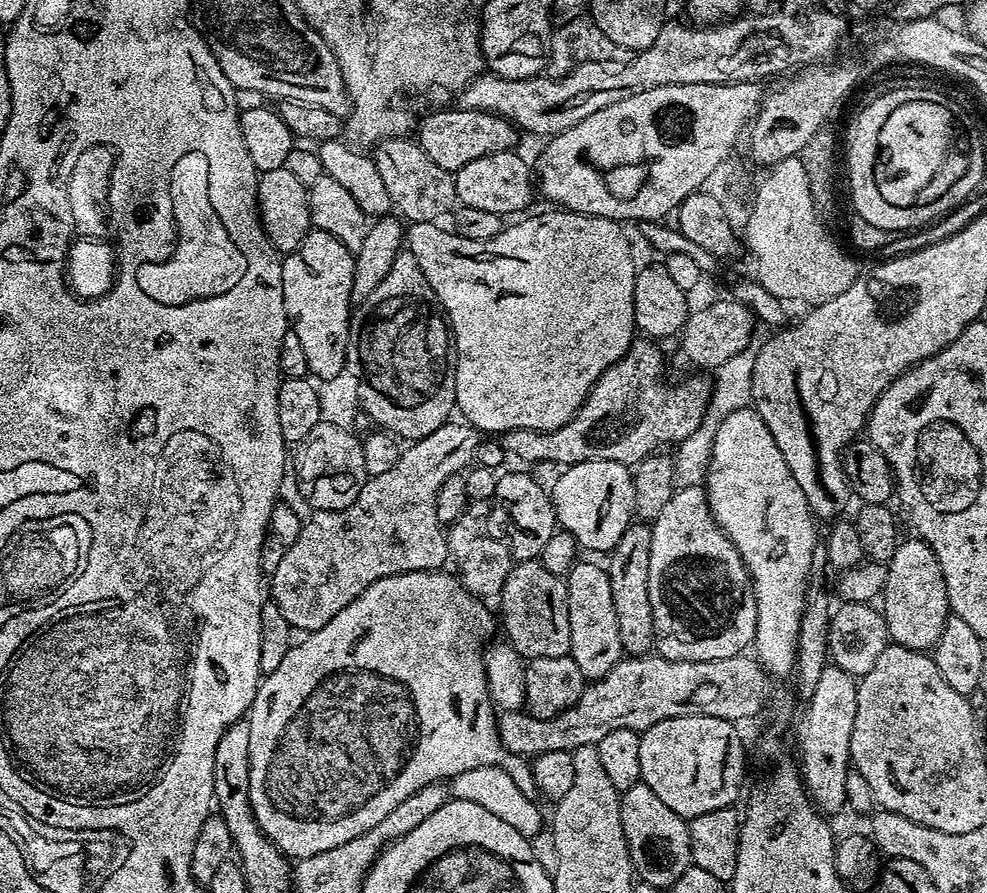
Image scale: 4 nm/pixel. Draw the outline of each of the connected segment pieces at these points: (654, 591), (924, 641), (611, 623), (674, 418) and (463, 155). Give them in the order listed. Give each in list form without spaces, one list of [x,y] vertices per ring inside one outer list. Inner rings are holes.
[[[703,487],[676,488],[662,512],[658,514],[656,520],[651,521],[652,537],[650,538],[650,610],[654,610],[654,634],[656,642],[655,651],[667,660],[685,660],[686,662],[710,662],[711,660],[721,660],[722,658],[734,658],[745,651],[744,648],[753,643],[756,639],[756,595],[752,589],[752,578],[748,574],[747,568],[737,567],[736,588],[732,585],[732,564],[740,564],[740,555],[735,546],[728,540],[728,535],[720,528],[720,524],[712,516],[712,508],[708,505],[708,494]]]
[[[901,539],[894,558],[887,565],[888,577],[882,593],[882,611],[891,643],[901,644],[915,652],[928,652],[935,649],[948,621],[948,595],[942,566],[938,566],[934,550],[925,540],[911,539]]]
[[[581,559],[569,570],[568,609],[570,610],[570,655],[578,662],[585,681],[601,680],[625,655],[622,638],[618,638],[618,617],[614,614],[614,590],[603,567]]]
[[[648,338],[633,339],[628,352],[617,364],[612,365],[593,385],[584,405],[579,408],[562,426],[552,432],[535,432],[519,428],[503,433],[504,451],[509,457],[517,456],[524,464],[560,464],[567,466],[587,460],[609,460],[619,464],[635,466],[647,456],[659,453],[663,444],[678,446],[704,421],[708,412],[708,400],[712,396],[713,381],[692,380],[685,388],[671,388],[664,384],[664,356],[660,353],[659,343]]]
[[[453,106],[441,112],[432,112],[424,121],[419,121],[418,143],[422,151],[429,155],[431,161],[442,166],[443,170],[455,174],[466,162],[474,162],[474,158],[482,158],[486,154],[507,152],[515,149],[518,129],[515,124],[496,116],[492,112],[479,112],[469,108]]]

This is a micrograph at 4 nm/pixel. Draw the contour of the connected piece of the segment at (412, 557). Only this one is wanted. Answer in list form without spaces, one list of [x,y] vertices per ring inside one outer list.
[[[460,423],[443,424],[434,430],[434,434],[411,441],[401,451],[398,462],[394,462],[391,470],[365,480],[358,498],[354,498],[350,506],[333,512],[313,511],[303,521],[301,533],[292,545],[285,547],[281,564],[270,577],[270,598],[278,610],[282,610],[288,624],[316,632],[326,626],[326,622],[330,622],[338,610],[350,606],[350,602],[354,602],[354,598],[374,582],[403,572],[434,572],[449,563],[448,538],[438,522],[434,498],[438,498],[438,489],[446,478],[463,473],[473,463],[472,455],[482,439],[481,433],[471,424]]]

